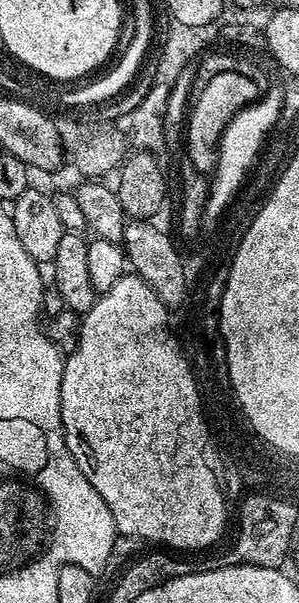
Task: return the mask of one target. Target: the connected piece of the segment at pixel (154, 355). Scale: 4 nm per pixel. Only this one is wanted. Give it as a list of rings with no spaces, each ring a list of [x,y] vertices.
[[[125,275],[110,287],[110,291],[99,294],[96,302],[92,304],[92,310],[83,314],[80,322],[80,342],[78,351],[67,354],[62,375],[62,395],[60,396],[60,410],[62,411],[62,423],[64,424],[64,442],[74,455],[74,463],[78,463],[78,471],[86,475],[90,487],[102,495],[102,503],[110,507],[110,515],[116,524],[117,534],[121,537],[138,537],[141,542],[157,541],[157,546],[174,549],[204,549],[212,545],[216,540],[221,540],[225,533],[220,529],[221,525],[221,501],[220,494],[216,492],[216,485],[205,469],[203,461],[200,461],[200,448],[202,442],[201,420],[197,412],[196,393],[193,392],[192,381],[189,381],[188,371],[185,368],[185,355],[177,352],[181,342],[168,330],[169,310],[160,302],[158,295],[149,287],[143,279],[135,275]]]

